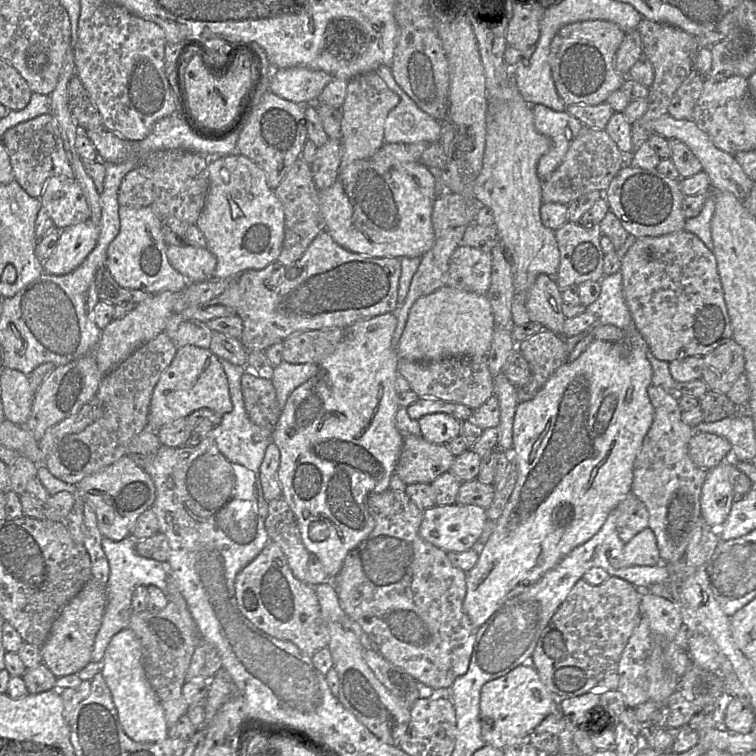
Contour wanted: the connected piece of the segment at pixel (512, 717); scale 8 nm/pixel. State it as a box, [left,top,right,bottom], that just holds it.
[479,664,560,749]

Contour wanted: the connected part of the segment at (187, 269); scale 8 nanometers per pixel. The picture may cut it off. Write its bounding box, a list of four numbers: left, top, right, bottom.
[166,245,216,283]

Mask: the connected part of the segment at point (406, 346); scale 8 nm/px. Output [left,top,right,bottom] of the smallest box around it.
[396,286,494,362]

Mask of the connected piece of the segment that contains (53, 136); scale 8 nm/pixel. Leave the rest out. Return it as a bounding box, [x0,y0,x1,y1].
[1,114,74,198]

